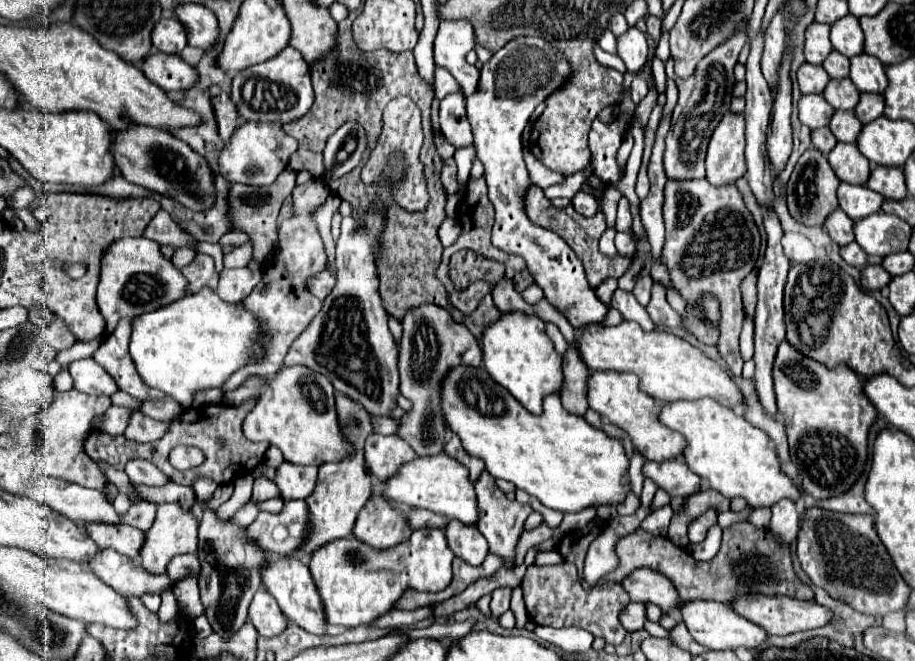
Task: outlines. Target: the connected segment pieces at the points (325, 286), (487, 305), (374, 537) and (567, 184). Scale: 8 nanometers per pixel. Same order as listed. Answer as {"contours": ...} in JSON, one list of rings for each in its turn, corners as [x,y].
{"contours":[[[[323,270],[321,274],[317,274],[317,278],[313,278],[313,282],[311,282],[311,290],[321,302],[327,298],[327,294],[333,290],[333,286],[335,286],[335,274],[329,270]]],[[[483,298],[479,310],[475,310],[475,312],[471,314],[471,318],[465,318],[463,314],[457,314],[457,312],[455,312],[451,318],[453,318],[455,322],[467,326],[469,332],[481,342],[481,336],[483,336],[485,328],[487,328],[489,324],[493,324],[499,316],[501,316],[501,314],[499,314],[499,310],[495,308],[493,300],[491,300],[491,298]]],[[[371,494],[373,510],[363,508],[355,522],[355,538],[369,542],[377,548],[389,548],[411,536],[409,522],[403,512],[397,512],[383,494]]],[[[587,166],[583,172],[577,172],[577,174],[569,176],[569,178],[565,178],[561,184],[555,184],[555,186],[545,188],[543,192],[545,192],[545,196],[547,196],[549,200],[551,200],[551,198],[567,198],[567,200],[573,200],[573,196],[579,192],[581,182],[583,182],[583,178],[585,178],[587,174],[591,174],[591,166]]]]}

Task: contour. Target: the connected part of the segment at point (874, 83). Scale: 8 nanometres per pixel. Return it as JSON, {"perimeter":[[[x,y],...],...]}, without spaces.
{"perimeter":[[[857,54],[849,62],[851,62],[849,78],[857,86],[859,92],[881,94],[885,90],[885,84],[887,84],[885,68],[881,62],[877,62],[877,58],[869,54]]]}

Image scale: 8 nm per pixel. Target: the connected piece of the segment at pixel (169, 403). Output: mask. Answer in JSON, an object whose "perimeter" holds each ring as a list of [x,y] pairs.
{"perimeter":[[[165,396],[161,400],[147,400],[141,406],[141,412],[145,416],[151,416],[151,418],[161,420],[161,422],[171,422],[173,418],[177,418],[181,414],[181,410],[183,408],[171,396]]]}

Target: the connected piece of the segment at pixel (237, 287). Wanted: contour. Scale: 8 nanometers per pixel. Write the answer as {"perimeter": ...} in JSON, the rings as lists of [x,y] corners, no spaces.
{"perimeter":[[[249,268],[223,270],[217,294],[225,302],[241,302],[251,294],[251,290],[259,280],[261,280],[261,270],[249,270]]]}

